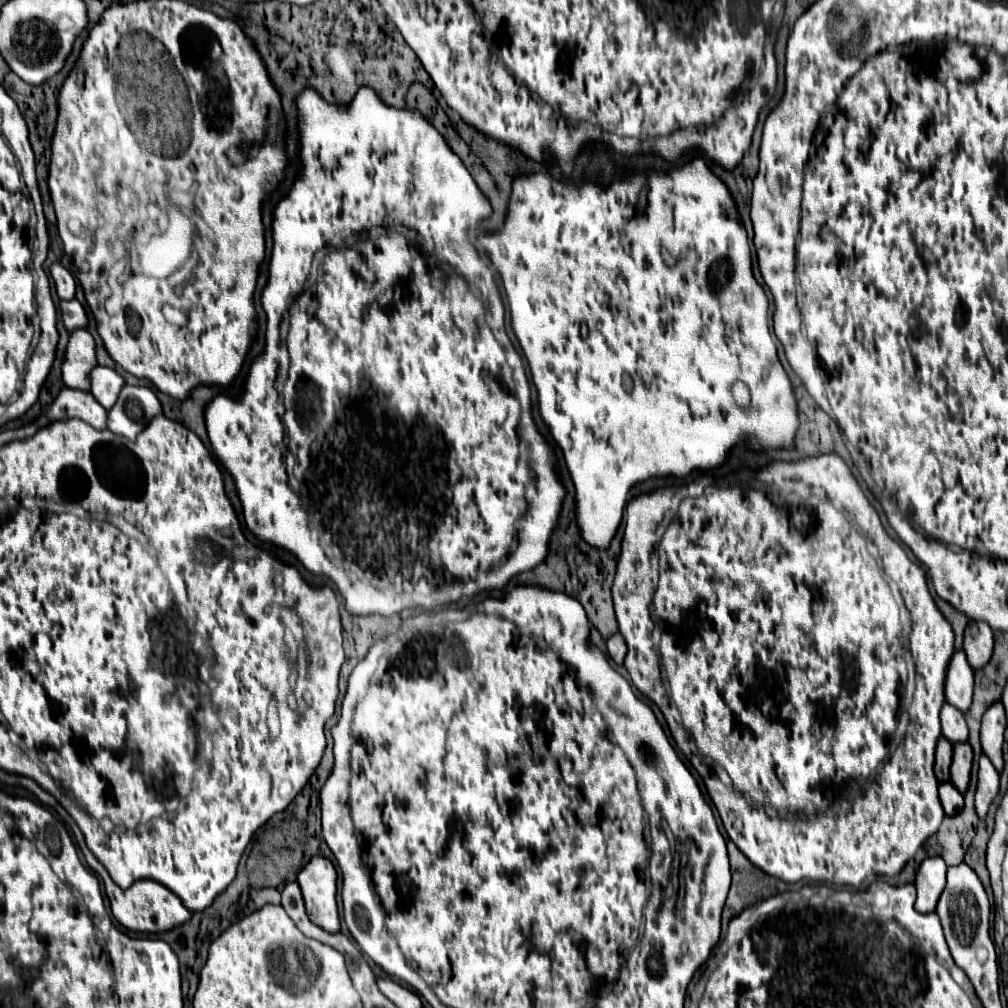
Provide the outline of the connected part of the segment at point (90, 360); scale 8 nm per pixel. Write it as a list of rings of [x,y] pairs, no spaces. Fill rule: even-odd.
[[[88,330],[70,334],[66,358],[62,364],[62,380],[68,388],[90,392],[90,372],[98,366],[96,344]]]

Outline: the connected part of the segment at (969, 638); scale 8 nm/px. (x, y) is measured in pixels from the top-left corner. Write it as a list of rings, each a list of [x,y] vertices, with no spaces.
[[[970,622],[964,632],[964,652],[968,662],[978,670],[990,662],[994,652],[994,632],[986,622]]]

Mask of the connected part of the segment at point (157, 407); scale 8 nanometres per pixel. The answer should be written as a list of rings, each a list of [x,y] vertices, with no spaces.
[[[124,386],[118,396],[118,402],[108,412],[108,430],[134,442],[136,436],[146,428],[146,424],[160,414],[162,414],[162,404],[148,386]]]

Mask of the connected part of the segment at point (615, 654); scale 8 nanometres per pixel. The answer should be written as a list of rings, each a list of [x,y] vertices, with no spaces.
[[[616,632],[614,636],[610,636],[608,642],[606,642],[606,646],[608,646],[610,658],[612,658],[616,664],[622,664],[622,662],[624,662],[624,656],[626,656],[626,642],[624,642],[622,634]]]

